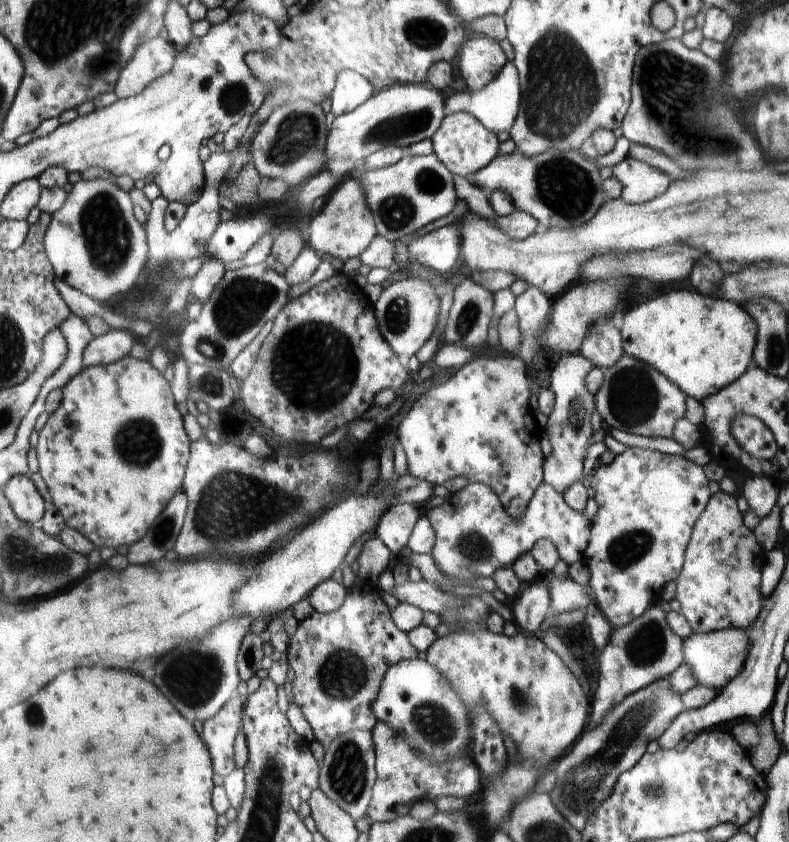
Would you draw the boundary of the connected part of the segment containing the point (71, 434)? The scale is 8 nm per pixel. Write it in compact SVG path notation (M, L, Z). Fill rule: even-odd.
M129 354L115 364L85 368L77 374L65 384L63 402L59 410L51 414L35 448L41 478L65 522L81 530L97 548L117 548L139 542L169 500L185 486L183 480L193 454L193 438L183 424L183 414L177 410L171 384L151 360L137 360Z

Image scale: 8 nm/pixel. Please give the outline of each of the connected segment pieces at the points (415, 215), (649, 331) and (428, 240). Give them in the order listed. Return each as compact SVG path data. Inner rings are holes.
M437 154L409 156L383 170L365 170L359 180L369 196L369 206L373 208L379 236L387 238L389 242L405 242L413 238L423 226L451 214L459 202L453 172L439 160Z
M687 290L659 294L617 318L625 356L633 356L667 376L687 398L705 400L735 380L749 366L757 344L757 322L737 304Z
M451 224L409 240L407 252L411 262L425 264L441 276L451 276L457 268L457 258L461 258L461 224Z

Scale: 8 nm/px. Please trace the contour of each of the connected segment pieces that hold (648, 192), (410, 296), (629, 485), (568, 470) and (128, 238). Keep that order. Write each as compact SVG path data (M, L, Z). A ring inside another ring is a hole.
M627 156L615 164L613 176L621 184L621 198L629 204L645 204L657 196L663 196L671 186L667 174Z
M421 278L399 280L383 290L381 298L375 302L375 312L377 312L377 322L381 324L381 332L385 340L389 340L391 348L401 358L403 356L411 358L423 348L425 342L429 342L431 334L435 332L441 312L441 296L429 280Z
M627 448L625 452L621 452L619 456L613 458L611 464L607 466L597 466L595 468L595 476L593 476L593 482L589 484L589 488L595 492L595 502L597 502L597 512L591 520L591 538L589 538L589 544L583 552L583 558L581 562L585 564L585 568L589 570L589 588L595 592L597 596L597 608L605 614L605 618L609 620L611 624L611 630L617 630L617 628L623 628L627 624L631 624L633 620L641 618L645 614L647 608L651 608L653 604L659 604L661 602L661 588L669 582L669 580L677 580L677 576L681 574L681 568L685 564L685 552L687 552L687 546L689 546L689 540L693 536L693 526L697 522L697 518L701 516L703 508L705 508L705 502L711 498L709 490L707 490L707 478L703 476L701 468L691 464L689 460L685 460L683 456L669 456L669 454L661 454L661 452L653 452L653 450L643 450L643 448Z
M577 352L571 356L561 356L559 364L551 372L551 388L557 394L557 406L545 426L547 438L553 446L551 456L545 458L545 484L551 484L561 494L577 480L583 480L581 478L581 462L583 462L583 454L589 444L589 438L593 434L591 426L589 426L589 418L595 412L595 394L589 392L589 388L585 384L585 376L589 374L591 368L593 368L593 364Z
M83 180L73 186L73 192L67 198L67 204L53 214L51 228L45 236L45 246L49 252L49 260L55 266L57 278L65 280L73 288L81 290L83 294L95 298L97 302L113 302L121 294L129 294L141 274L147 272L149 264L149 240L143 222L133 212L133 202L129 192L125 192L119 184L111 180Z

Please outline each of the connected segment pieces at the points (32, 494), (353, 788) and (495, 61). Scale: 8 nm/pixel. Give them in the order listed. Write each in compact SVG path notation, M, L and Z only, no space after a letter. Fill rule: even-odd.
M13 476L5 486L5 496L9 500L9 506L13 508L15 516L31 526L41 524L41 520L47 514L47 502L39 494L35 482L29 476Z
M353 730L337 736L337 740L325 750L325 758L321 764L321 776L315 780L315 786L321 788L331 800L335 800L345 812L353 816L353 820L361 820L369 814L373 804L373 792L377 784L377 744L373 740L373 732Z
M473 36L459 56L459 68L471 92L491 86L507 64L507 54L499 40L489 36Z

